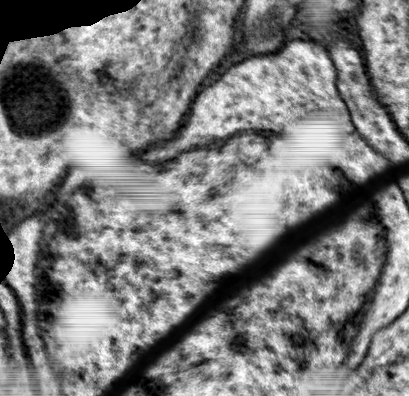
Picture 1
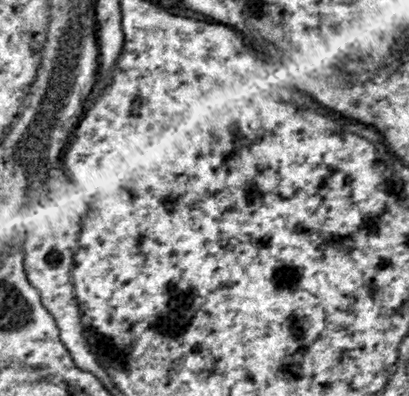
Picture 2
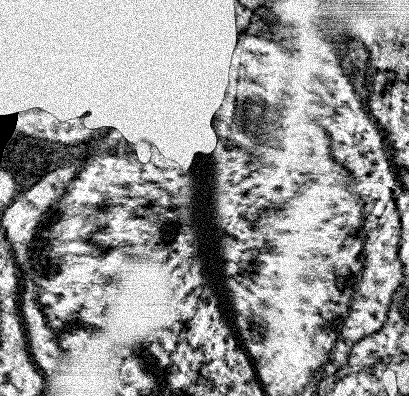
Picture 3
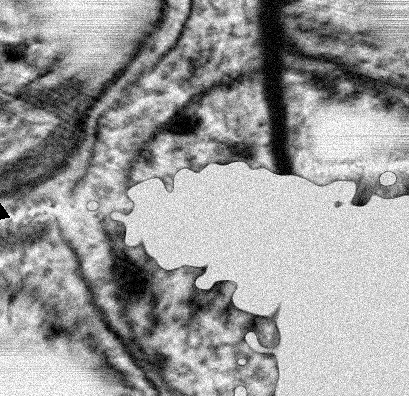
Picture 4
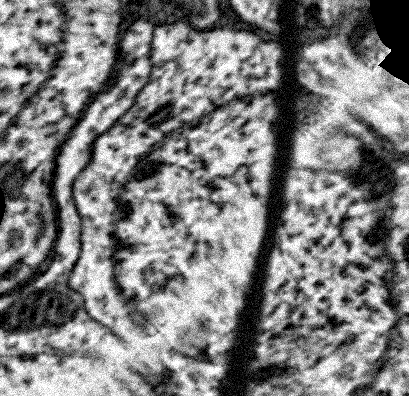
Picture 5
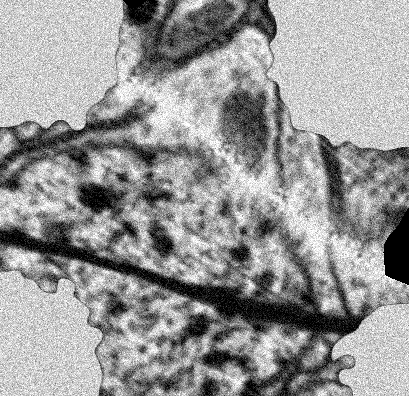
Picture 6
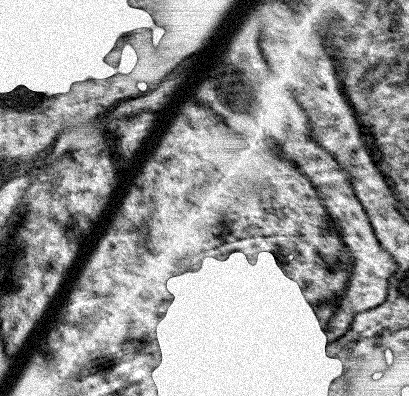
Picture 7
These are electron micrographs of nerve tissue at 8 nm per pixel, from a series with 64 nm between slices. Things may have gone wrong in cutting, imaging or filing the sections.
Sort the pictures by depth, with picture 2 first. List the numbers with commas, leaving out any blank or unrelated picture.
2, 4, 5, 1, 7, 3, 6

